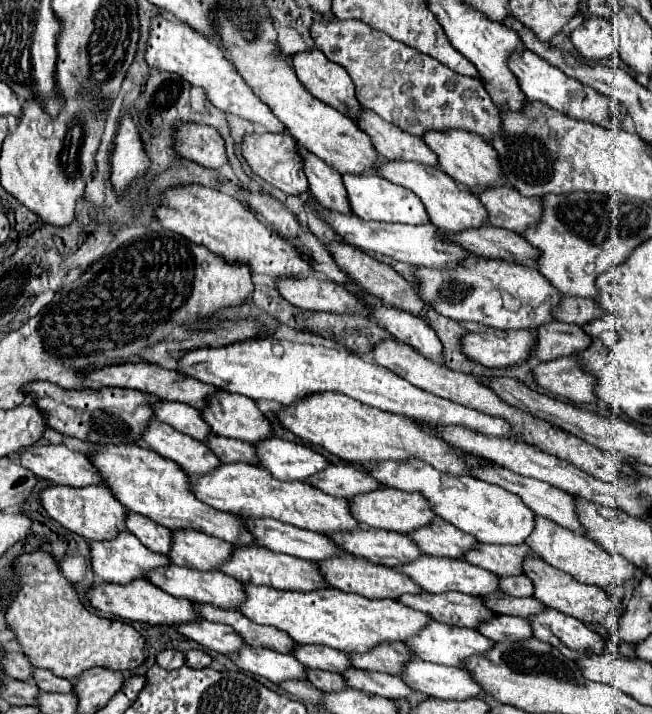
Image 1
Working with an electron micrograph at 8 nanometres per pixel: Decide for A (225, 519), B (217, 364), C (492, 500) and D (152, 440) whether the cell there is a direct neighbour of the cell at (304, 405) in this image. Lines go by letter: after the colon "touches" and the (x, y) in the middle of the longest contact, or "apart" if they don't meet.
A: apart
B: touches (357, 401)
C: touches (421, 461)
D: apart

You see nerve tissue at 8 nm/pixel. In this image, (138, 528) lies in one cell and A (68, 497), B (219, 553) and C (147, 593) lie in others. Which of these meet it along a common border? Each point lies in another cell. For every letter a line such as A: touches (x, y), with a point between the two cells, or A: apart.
A: touches (125, 519)
B: touches (171, 541)
C: apart

